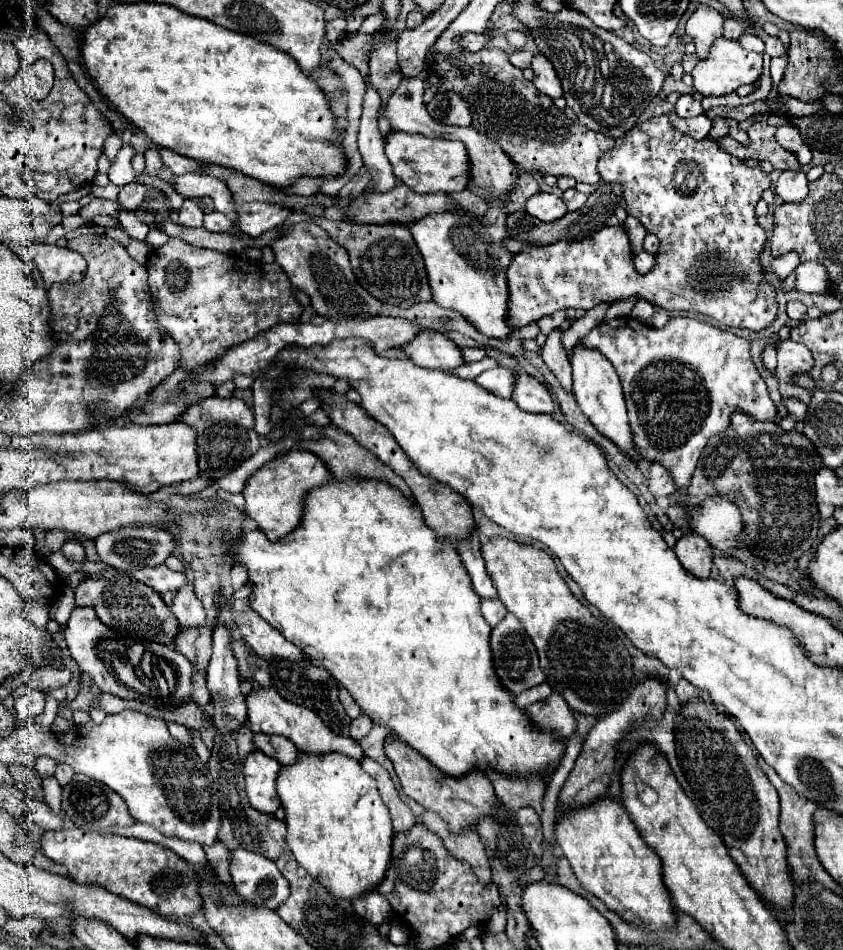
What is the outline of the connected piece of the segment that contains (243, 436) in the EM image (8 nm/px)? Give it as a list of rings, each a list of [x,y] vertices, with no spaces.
[[[214,395],[202,399],[196,405],[186,407],[178,421],[194,427],[200,473],[208,475],[214,481],[232,473],[236,467],[240,467],[240,463],[250,459],[262,445],[262,439],[254,431],[254,413],[244,401],[240,401],[234,395],[232,397]]]

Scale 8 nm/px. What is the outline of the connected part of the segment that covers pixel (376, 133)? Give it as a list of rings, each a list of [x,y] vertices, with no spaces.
[[[368,83],[362,105],[358,147],[364,159],[364,167],[372,177],[372,187],[378,191],[388,191],[400,185],[400,181],[392,175],[392,167],[384,155],[384,135],[380,133],[376,119],[378,111],[380,111],[380,93],[372,83]]]

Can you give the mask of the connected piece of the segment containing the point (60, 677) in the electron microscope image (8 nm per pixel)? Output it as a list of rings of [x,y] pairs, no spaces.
[[[40,667],[32,673],[30,687],[34,689],[56,689],[66,685],[72,679],[72,673],[68,669],[52,669],[52,667]]]

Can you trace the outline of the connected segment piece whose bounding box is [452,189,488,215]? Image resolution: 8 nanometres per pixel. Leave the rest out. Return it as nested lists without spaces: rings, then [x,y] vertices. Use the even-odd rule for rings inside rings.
[[[468,189],[462,191],[462,193],[454,193],[452,199],[454,199],[462,209],[466,209],[466,211],[472,213],[472,215],[484,215],[484,213],[488,211],[488,203],[486,203],[484,199],[480,199],[480,197],[472,195],[472,191],[468,191]]]

